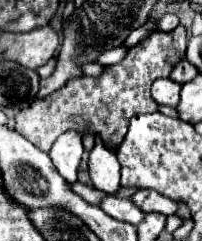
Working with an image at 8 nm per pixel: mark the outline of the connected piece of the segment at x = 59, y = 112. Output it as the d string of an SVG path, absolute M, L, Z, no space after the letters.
M178 26L172 32L150 32L138 46L130 48L122 62L106 66L100 76L78 76L70 78L60 90L46 98L36 98L28 108L20 110L16 116L16 130L28 138L34 146L50 152L54 140L74 130L80 136L98 136L108 150L116 150L126 136L126 126L136 114L158 112L158 102L150 96L150 86L154 80L170 76L174 66L186 54L186 28Z

